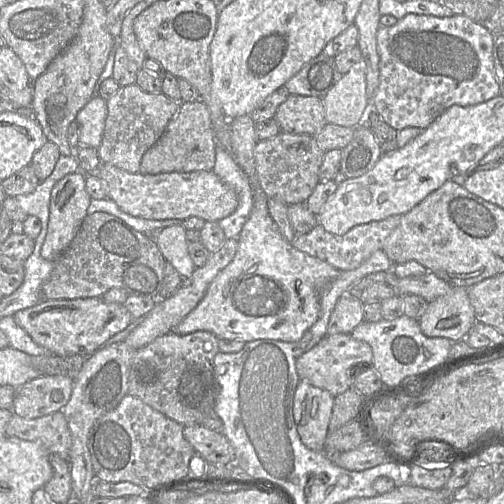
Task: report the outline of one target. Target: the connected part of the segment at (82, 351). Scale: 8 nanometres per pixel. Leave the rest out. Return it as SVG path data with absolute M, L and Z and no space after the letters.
M102 297L41 301L17 311L13 317L36 344L61 356L91 356L133 321L132 315L122 304L106 303Z

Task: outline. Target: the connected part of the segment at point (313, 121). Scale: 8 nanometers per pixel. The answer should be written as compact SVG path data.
M289 94L274 115L281 131L292 134L317 134L326 124L321 97Z

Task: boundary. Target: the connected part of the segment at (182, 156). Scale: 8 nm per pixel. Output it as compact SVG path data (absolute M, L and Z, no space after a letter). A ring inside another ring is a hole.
M198 99L193 102L180 103L179 110L168 123L160 139L143 155L139 173L156 175L170 172L187 173L193 171L212 171L215 162L216 139L211 120L211 113L206 104Z

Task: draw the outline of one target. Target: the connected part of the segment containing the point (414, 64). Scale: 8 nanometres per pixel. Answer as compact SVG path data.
M410 13L392 26L379 26L376 34L379 53L379 84L371 99L372 110L394 129L427 128L443 111L452 105L462 107L486 102L500 95L495 75L494 34L464 15L449 17Z

